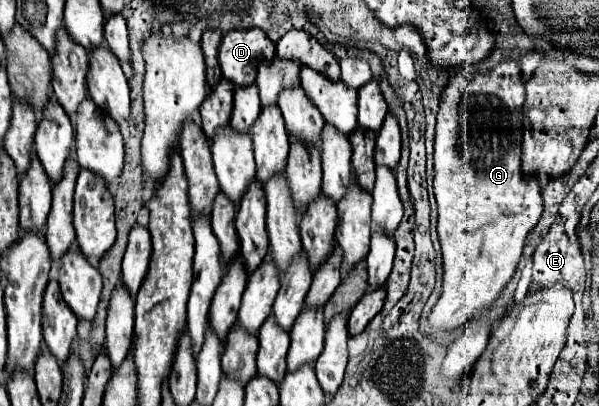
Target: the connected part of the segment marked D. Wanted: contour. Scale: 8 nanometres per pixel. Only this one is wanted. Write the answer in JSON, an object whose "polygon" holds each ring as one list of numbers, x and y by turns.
{"polygon":[[261,29,231,31,223,37,219,47,223,79,231,81,235,87,253,85,257,67,263,61,273,61,273,57,275,43,271,43]]}

